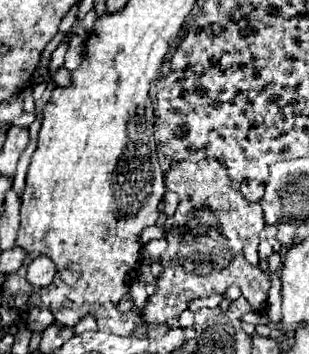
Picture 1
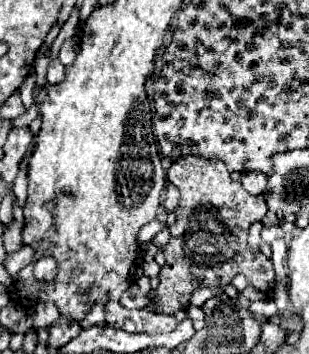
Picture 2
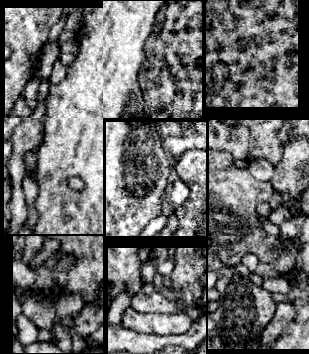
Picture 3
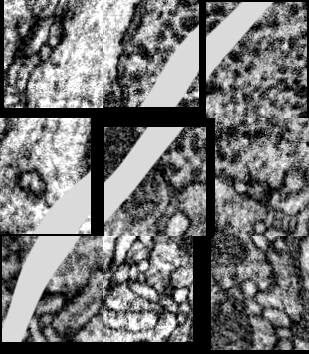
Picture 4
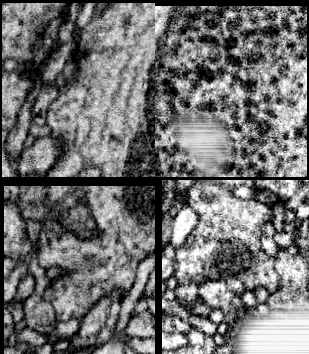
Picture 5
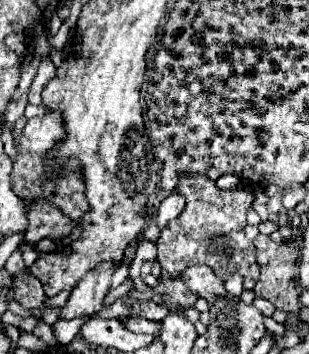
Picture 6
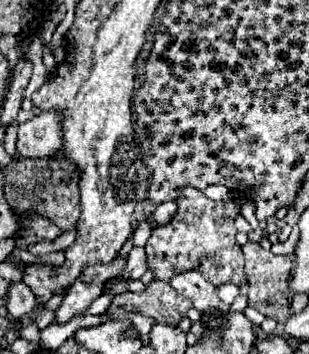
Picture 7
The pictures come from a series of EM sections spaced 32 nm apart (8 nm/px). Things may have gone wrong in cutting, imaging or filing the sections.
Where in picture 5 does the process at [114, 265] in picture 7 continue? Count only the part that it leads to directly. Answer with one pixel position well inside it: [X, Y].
[98, 326]

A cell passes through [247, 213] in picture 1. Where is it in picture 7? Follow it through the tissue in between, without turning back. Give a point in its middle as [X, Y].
[202, 236]

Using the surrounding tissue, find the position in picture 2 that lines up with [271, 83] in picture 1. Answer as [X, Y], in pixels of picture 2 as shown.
[267, 71]

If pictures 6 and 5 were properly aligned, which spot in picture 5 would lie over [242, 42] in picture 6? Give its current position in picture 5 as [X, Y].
[240, 57]

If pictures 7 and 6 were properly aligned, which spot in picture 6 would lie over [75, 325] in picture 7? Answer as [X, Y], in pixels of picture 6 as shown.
[86, 318]

